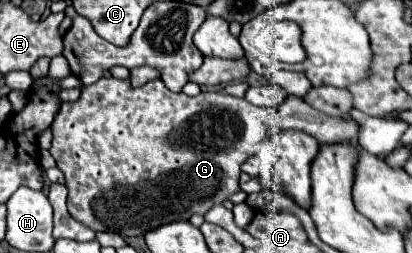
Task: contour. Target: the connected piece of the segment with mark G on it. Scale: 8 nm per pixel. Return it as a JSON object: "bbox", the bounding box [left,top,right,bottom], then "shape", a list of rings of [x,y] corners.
{"bbox":[51,76,357,236],"shape":[[[103,76],[99,82],[81,88],[81,96],[75,102],[63,102],[55,122],[51,124],[53,130],[53,142],[51,142],[51,156],[57,162],[57,168],[65,174],[65,184],[69,190],[69,198],[67,198],[67,208],[69,214],[81,222],[83,226],[91,228],[91,230],[101,230],[101,232],[117,232],[121,236],[143,236],[149,230],[155,230],[163,224],[171,224],[171,222],[179,222],[179,220],[189,220],[193,214],[205,214],[211,206],[215,204],[223,204],[231,194],[239,192],[239,166],[253,154],[255,144],[259,144],[261,140],[265,140],[273,130],[281,130],[281,128],[295,128],[295,130],[303,130],[307,134],[311,134],[313,138],[319,140],[319,144],[333,144],[333,142],[341,142],[341,140],[357,140],[357,122],[351,118],[333,118],[333,116],[325,116],[317,110],[313,110],[303,98],[289,94],[285,98],[285,102],[277,108],[259,108],[253,106],[251,102],[247,102],[245,98],[235,98],[235,96],[227,96],[223,92],[201,92],[199,96],[187,96],[183,92],[171,92],[165,82],[161,78],[155,78],[143,86],[133,88],[131,78],[115,78],[115,76]]]}

